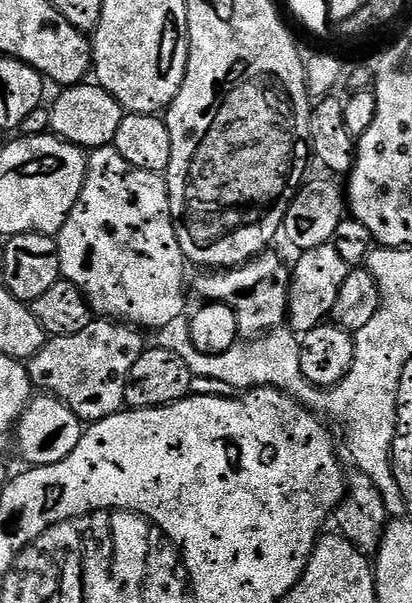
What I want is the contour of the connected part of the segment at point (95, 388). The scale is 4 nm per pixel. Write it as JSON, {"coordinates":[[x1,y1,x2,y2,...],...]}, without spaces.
{"coordinates":[[95,318,81,334,52,336,29,361,32,385,54,396,84,422,104,420,124,407,125,386,137,358,145,351,142,331,114,319]]}

